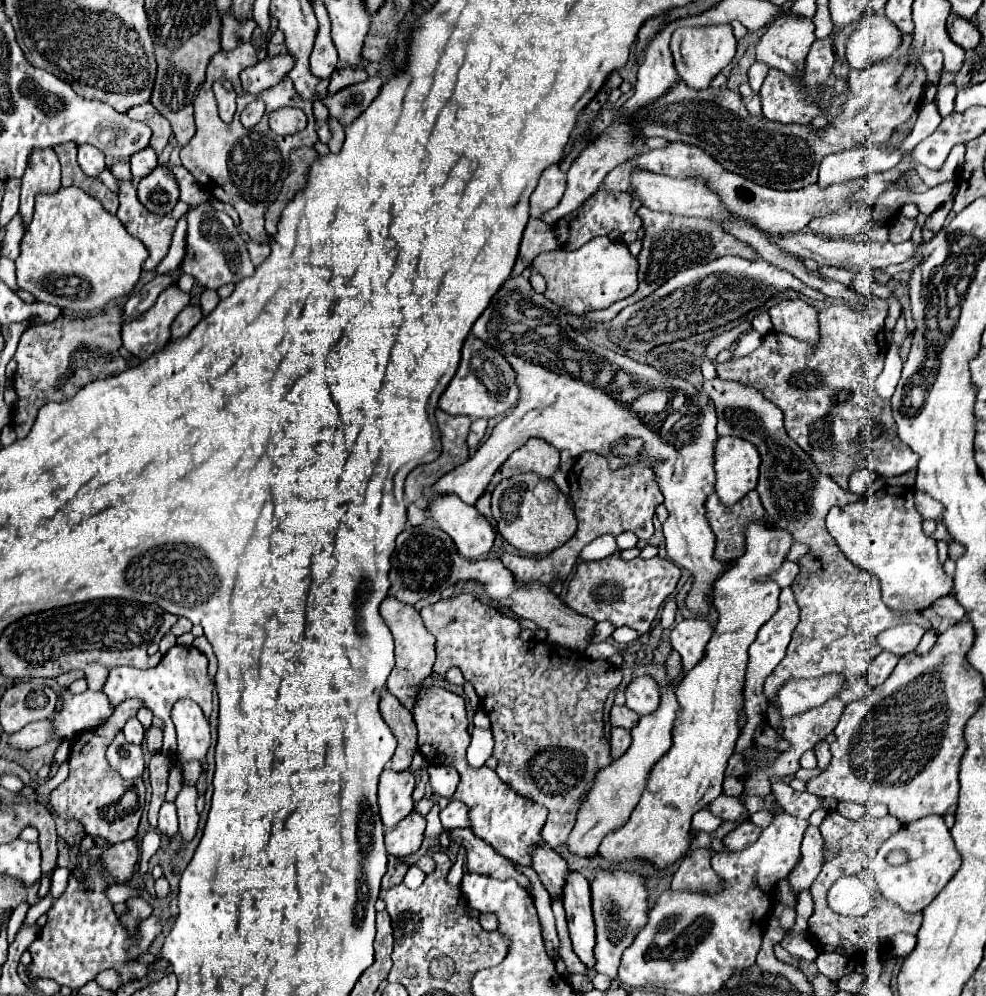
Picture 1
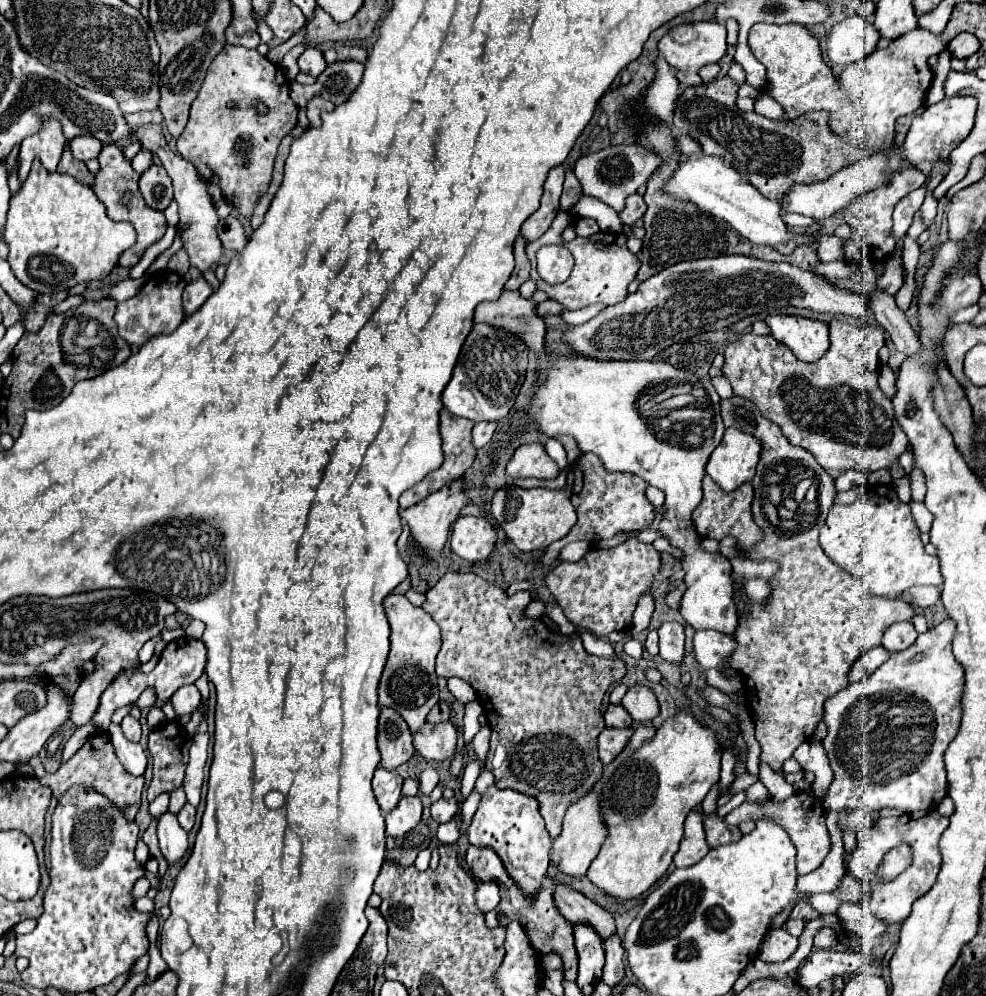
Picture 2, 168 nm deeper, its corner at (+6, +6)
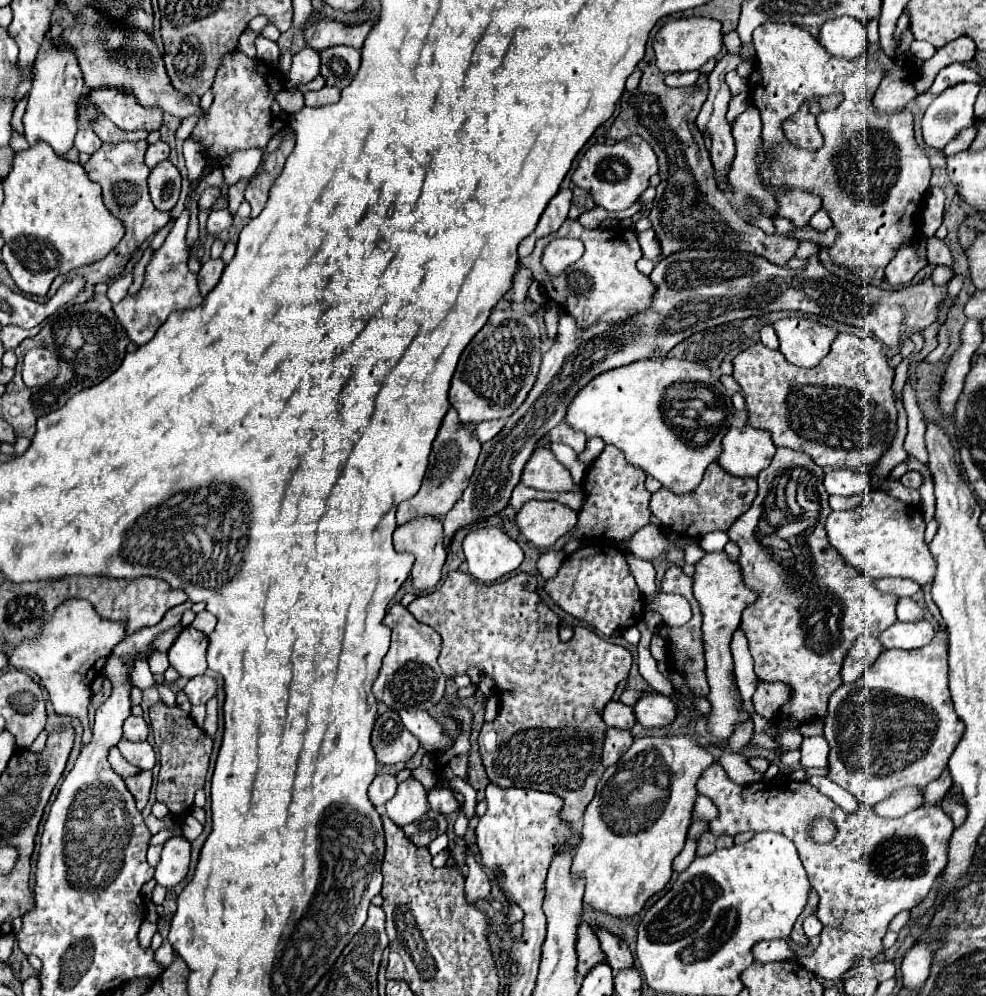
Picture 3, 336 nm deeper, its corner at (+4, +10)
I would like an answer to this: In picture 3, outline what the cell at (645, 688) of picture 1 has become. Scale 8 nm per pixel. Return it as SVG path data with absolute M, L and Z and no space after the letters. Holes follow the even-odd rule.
M645 693L633 707L637 721L647 727L667 727L675 721L677 717L677 709L673 705L673 701L661 693Z

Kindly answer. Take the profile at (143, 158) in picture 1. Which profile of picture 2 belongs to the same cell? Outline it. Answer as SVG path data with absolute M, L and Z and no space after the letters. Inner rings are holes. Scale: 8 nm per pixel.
M141 149L141 151L131 159L131 165L133 165L133 169L135 169L137 173L143 173L143 171L147 171L147 169L153 165L153 155L151 155L149 151Z

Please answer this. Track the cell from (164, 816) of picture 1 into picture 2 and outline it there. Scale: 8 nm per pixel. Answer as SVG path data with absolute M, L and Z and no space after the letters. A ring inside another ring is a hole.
M169 811L161 813L157 819L157 837L159 837L159 847L161 847L161 853L165 855L165 859L169 863L173 861L179 861L189 843L187 843L187 833L181 829L181 825L177 823L177 817Z

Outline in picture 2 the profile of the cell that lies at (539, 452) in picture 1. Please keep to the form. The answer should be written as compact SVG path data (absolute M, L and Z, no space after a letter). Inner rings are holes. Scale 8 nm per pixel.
M525 443L519 445L509 459L505 473L515 477L539 477L539 479L551 479L559 473L557 463L547 455L545 447L541 443Z

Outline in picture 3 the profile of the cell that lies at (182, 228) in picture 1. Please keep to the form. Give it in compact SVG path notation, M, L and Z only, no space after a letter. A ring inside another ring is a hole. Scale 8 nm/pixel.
M127 273L127 275L121 275L119 279L115 279L111 285L109 285L109 291L107 291L107 297L111 303L119 303L125 295L127 295L127 289L133 281L133 275Z

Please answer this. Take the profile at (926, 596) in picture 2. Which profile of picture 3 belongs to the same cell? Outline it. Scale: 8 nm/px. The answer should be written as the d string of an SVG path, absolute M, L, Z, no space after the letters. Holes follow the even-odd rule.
M877 579L877 583L873 583L875 587L879 587L879 591L891 591L897 597L911 597L915 595L921 587L911 583L911 579Z

